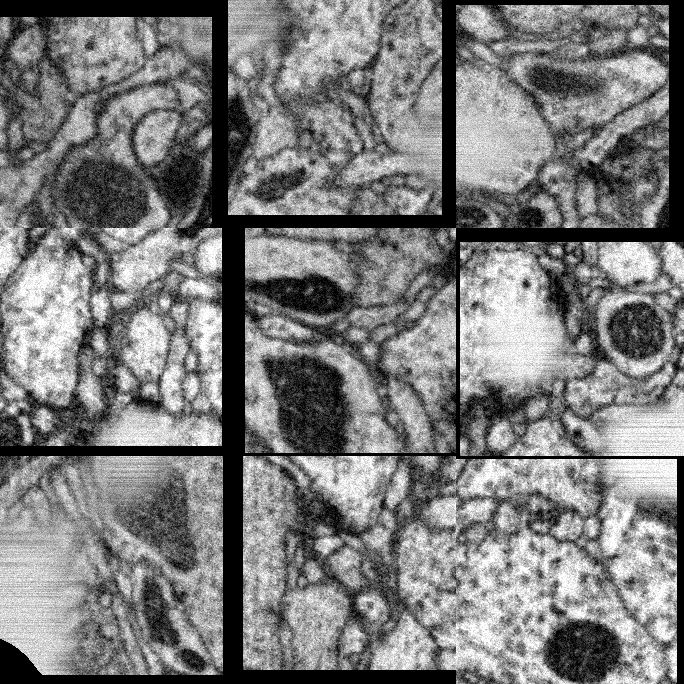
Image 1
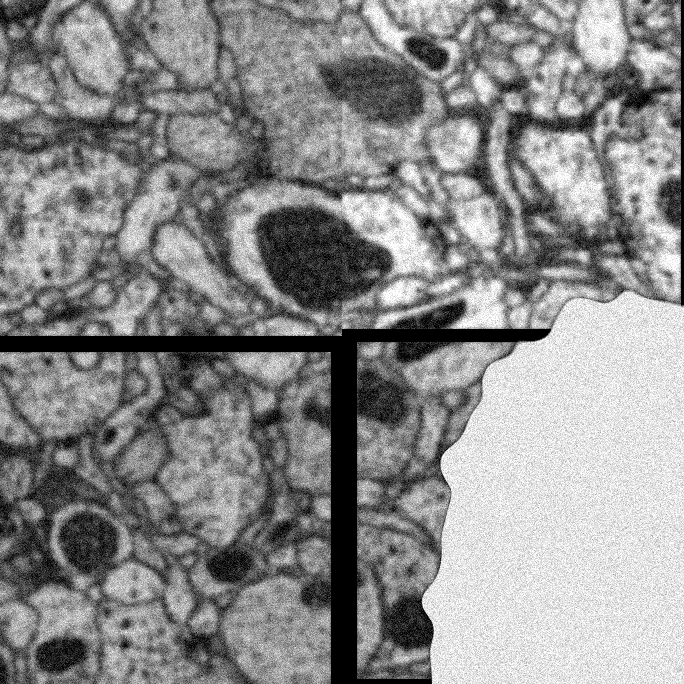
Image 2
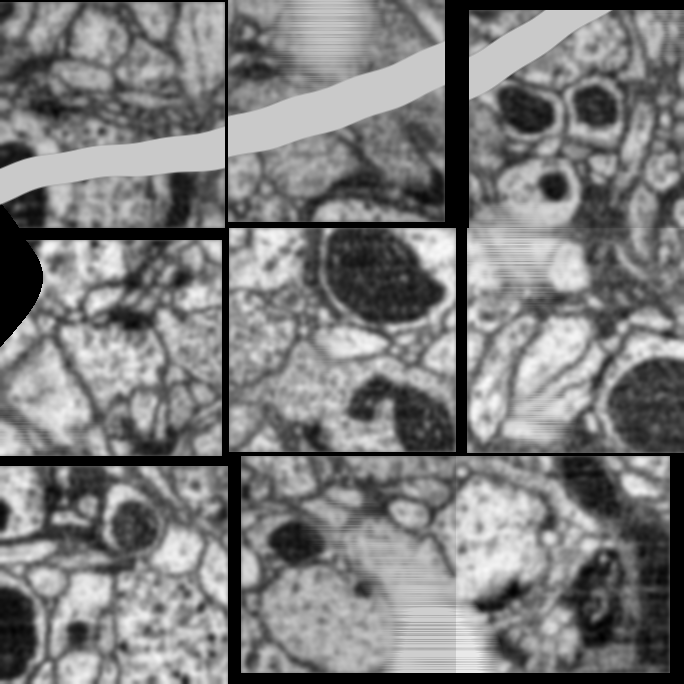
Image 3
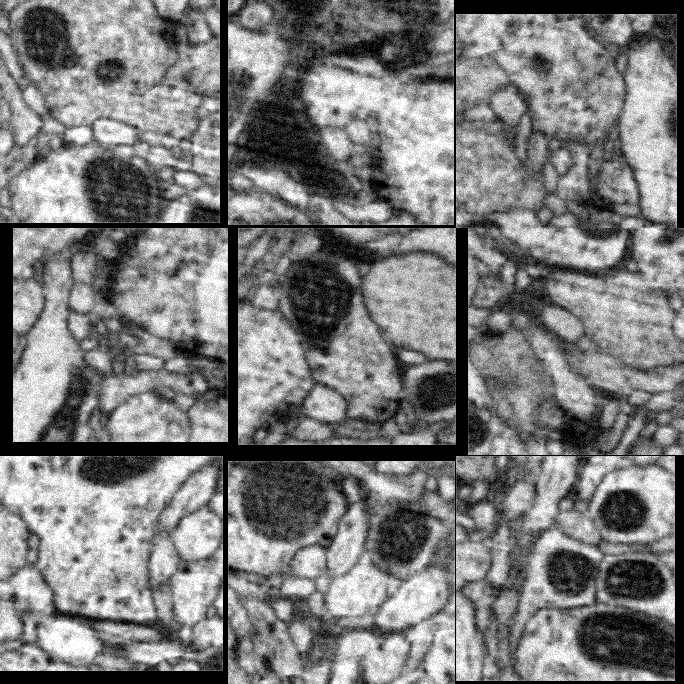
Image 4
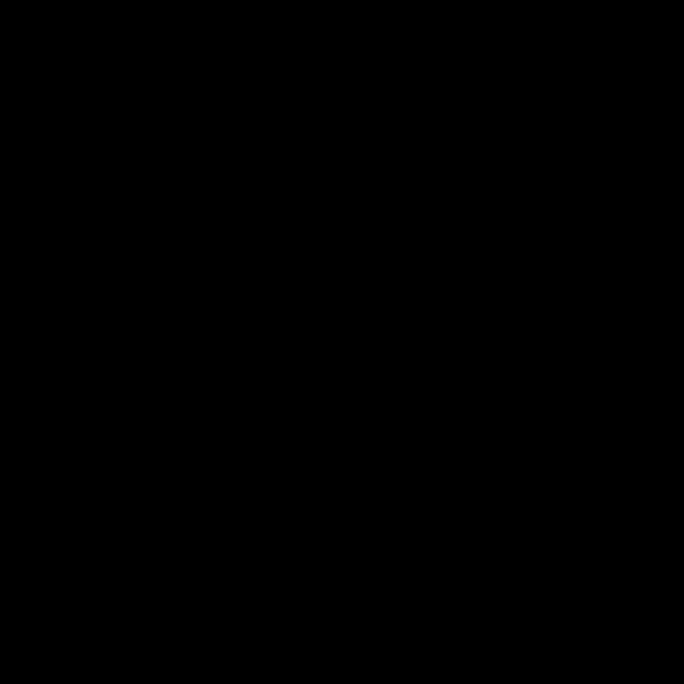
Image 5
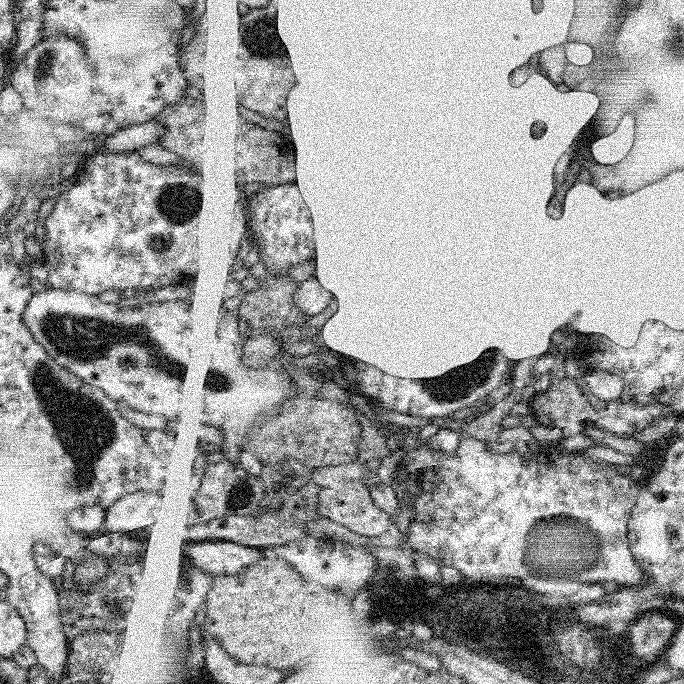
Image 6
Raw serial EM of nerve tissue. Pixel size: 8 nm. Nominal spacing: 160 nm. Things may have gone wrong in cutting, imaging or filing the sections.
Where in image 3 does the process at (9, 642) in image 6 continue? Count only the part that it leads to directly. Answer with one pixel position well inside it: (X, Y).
(76, 672)

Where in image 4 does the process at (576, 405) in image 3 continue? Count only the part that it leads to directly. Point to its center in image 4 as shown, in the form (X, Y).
(341, 555)

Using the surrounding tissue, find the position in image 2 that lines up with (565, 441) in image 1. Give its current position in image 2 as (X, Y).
(84, 409)

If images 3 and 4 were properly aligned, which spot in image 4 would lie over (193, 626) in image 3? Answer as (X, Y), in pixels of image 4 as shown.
(74, 553)

